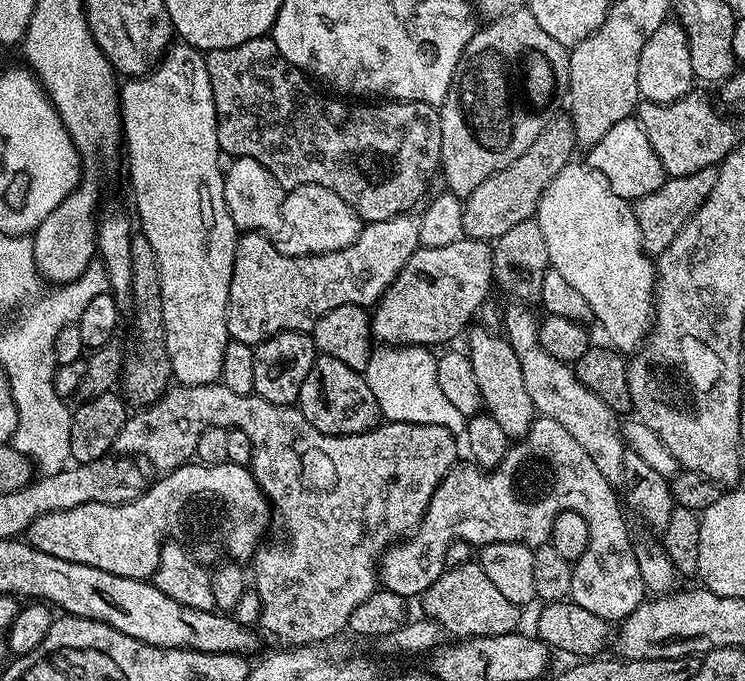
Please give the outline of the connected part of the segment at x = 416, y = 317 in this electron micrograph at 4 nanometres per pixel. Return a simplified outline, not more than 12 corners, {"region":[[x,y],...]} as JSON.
{"region":[[493,245],[421,247],[374,305],[381,345],[448,346],[494,288]]}

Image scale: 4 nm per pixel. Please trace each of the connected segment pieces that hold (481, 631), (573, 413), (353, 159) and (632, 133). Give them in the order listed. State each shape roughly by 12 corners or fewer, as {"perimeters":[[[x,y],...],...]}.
{"perimeters":[[[478,562],[444,571],[423,615],[452,638],[510,634],[509,602]],[[524,302],[504,312],[539,415],[554,418],[612,485],[624,479],[622,424],[571,363],[538,342]],[[268,36],[214,50],[221,152],[364,222],[411,213],[442,126],[343,104]],[[640,121],[618,122],[586,163],[635,202],[666,173]]]}

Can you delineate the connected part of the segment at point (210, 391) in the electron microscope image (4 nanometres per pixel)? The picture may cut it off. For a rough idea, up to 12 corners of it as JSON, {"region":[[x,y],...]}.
{"region":[[177,383],[115,451],[167,474],[237,428],[284,519],[250,580],[284,646],[343,633],[458,460],[442,426],[327,436]]}

